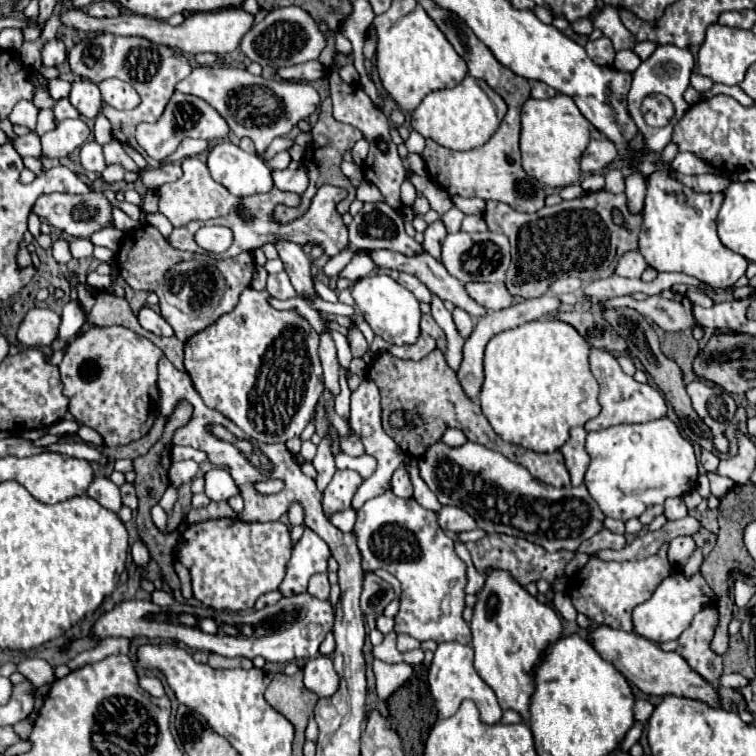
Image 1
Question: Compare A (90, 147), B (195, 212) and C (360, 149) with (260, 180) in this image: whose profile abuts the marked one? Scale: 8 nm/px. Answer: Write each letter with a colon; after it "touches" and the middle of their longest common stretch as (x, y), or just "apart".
A: apart
B: touches (219, 182)
C: apart

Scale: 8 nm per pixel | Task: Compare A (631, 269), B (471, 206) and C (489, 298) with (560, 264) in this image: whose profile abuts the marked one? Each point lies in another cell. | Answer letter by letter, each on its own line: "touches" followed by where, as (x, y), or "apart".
A: touches (619, 258)
B: touches (484, 209)
C: touches (509, 292)

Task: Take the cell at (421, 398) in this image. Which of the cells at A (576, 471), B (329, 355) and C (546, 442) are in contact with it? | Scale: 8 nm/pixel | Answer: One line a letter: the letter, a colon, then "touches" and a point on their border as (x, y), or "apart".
A: touches (566, 466)
B: apart
C: touches (510, 442)

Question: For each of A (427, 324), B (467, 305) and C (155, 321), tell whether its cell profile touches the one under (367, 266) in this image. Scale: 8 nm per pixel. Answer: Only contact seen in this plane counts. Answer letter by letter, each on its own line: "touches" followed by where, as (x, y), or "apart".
A: apart
B: touches (372, 260)
C: apart

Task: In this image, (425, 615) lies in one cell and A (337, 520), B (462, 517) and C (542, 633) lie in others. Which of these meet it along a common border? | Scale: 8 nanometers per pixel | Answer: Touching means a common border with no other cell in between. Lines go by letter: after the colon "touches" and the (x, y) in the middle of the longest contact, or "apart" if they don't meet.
A: touches (355, 521)
B: touches (438, 523)
C: touches (470, 632)

